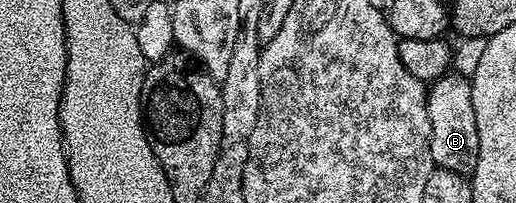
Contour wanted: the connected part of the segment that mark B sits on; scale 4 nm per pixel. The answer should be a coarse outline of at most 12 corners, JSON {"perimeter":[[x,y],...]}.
{"perimeter":[[463,75],[426,92],[437,168],[471,177],[478,162],[472,85]]}

